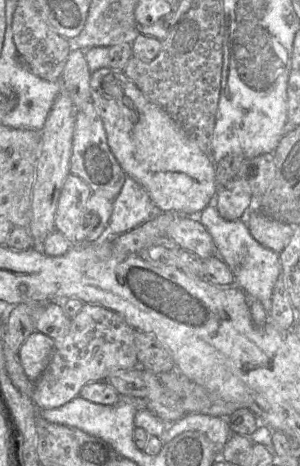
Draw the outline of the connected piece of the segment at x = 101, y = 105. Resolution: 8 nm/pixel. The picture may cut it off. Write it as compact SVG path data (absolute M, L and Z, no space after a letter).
M106 66L92 72L90 92L113 155L126 175L147 191L159 211L196 217L214 200L217 192L215 163L183 127L147 99L123 71Z

